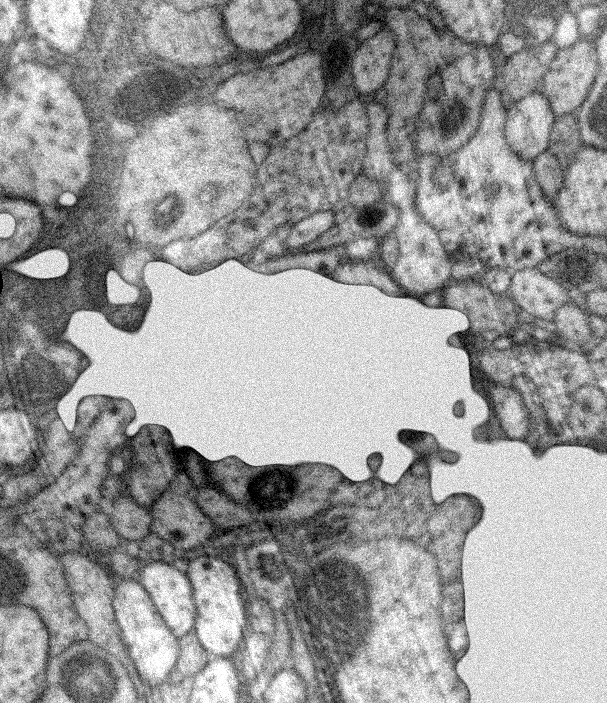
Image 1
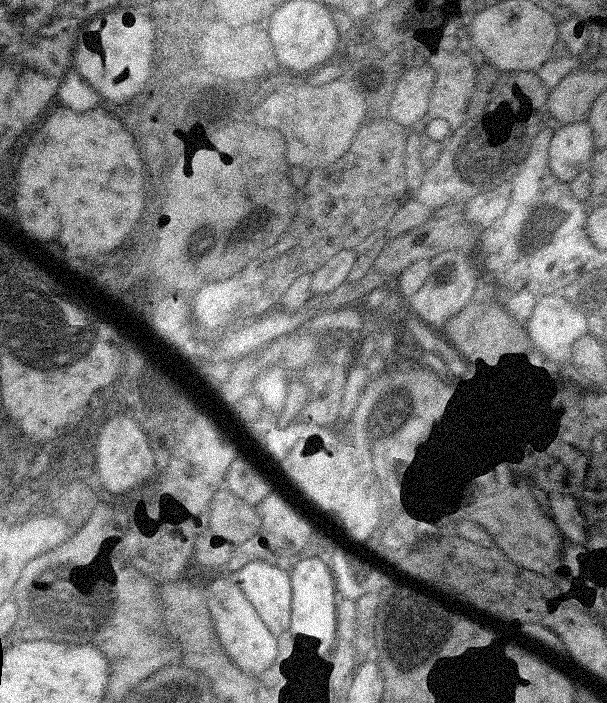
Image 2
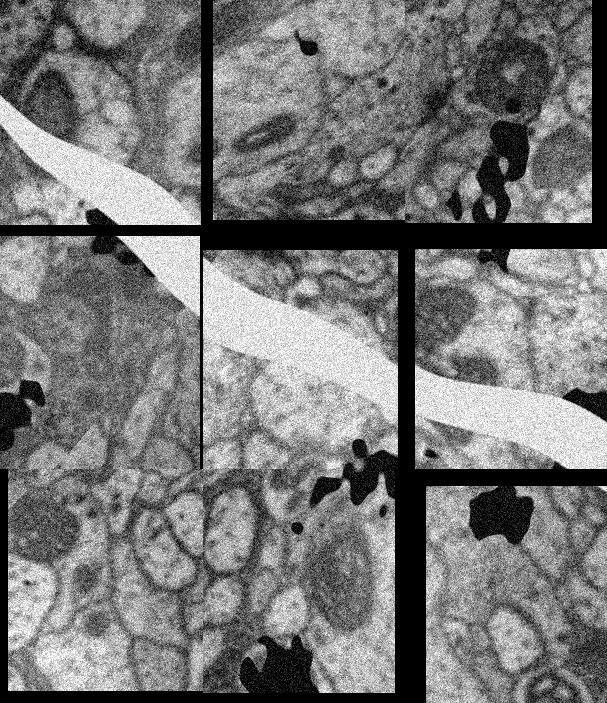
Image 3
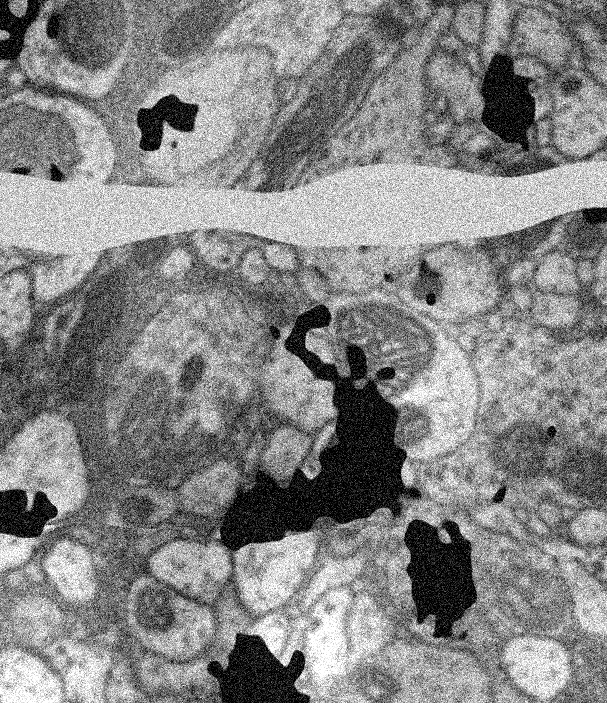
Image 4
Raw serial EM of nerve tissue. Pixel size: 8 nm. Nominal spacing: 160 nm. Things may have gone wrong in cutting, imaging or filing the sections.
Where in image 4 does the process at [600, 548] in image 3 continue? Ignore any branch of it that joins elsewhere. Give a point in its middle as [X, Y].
[594, 526]

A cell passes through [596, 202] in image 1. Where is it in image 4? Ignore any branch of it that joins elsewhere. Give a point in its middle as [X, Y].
[586, 115]

